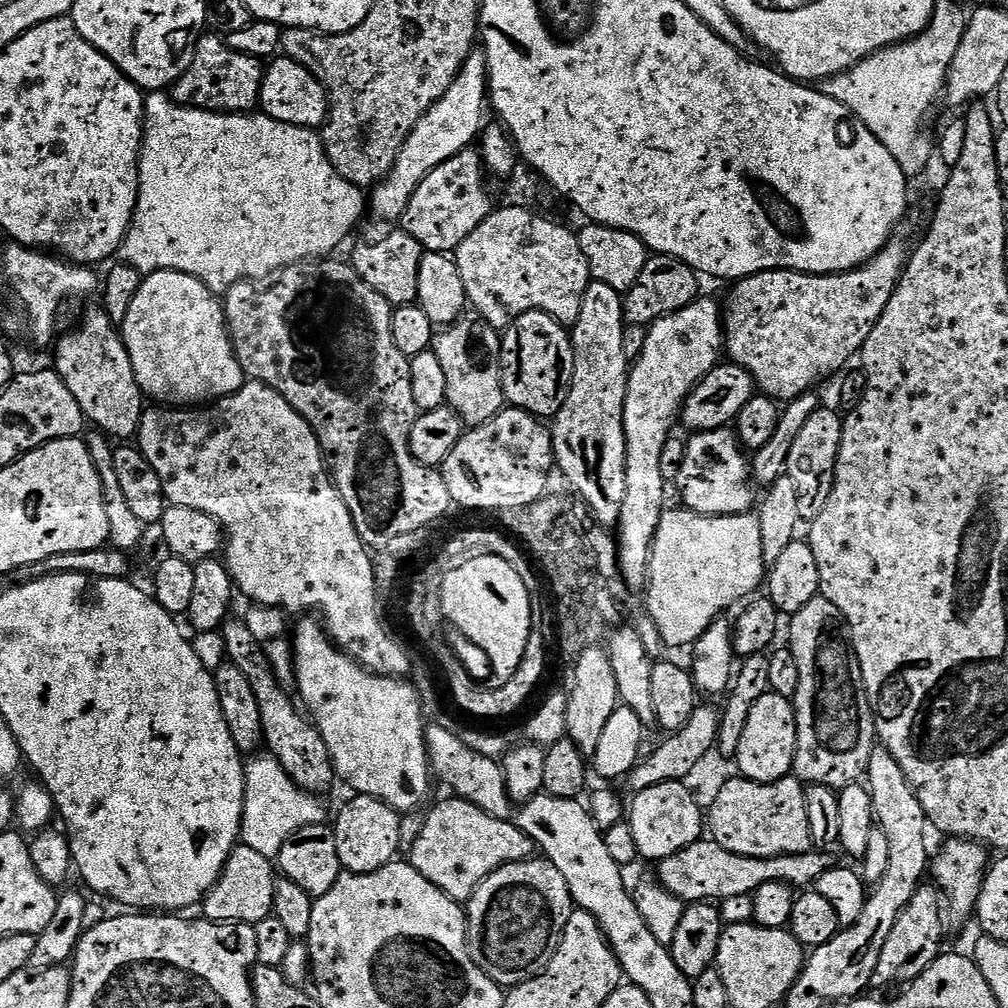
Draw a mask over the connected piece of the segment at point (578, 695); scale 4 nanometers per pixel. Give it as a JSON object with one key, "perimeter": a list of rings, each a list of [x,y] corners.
{"perimeter":[[[585,647],[583,654],[574,661],[572,672],[572,688],[568,692],[568,709],[566,710],[567,739],[574,741],[578,750],[586,758],[598,750],[598,741],[602,738],[602,730],[606,722],[610,722],[610,714],[618,707],[620,695],[614,682],[614,666],[610,666],[610,658],[603,647]]]}

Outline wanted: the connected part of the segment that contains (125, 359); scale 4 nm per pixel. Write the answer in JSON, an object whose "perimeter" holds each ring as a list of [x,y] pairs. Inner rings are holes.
{"perimeter":[[[96,306],[81,318],[73,332],[62,336],[54,344],[54,370],[62,382],[66,382],[66,390],[74,394],[78,406],[82,406],[85,421],[93,429],[117,441],[120,439],[120,442],[127,441],[124,440],[127,436],[135,437],[146,411],[146,397],[136,381],[121,329],[112,323],[103,307]]]}

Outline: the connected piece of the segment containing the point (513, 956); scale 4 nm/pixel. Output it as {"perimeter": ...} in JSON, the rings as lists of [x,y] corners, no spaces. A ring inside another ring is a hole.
{"perimeter":[[[529,858],[497,868],[466,901],[468,953],[474,966],[508,990],[534,979],[554,958],[572,911],[566,878],[549,860]]]}

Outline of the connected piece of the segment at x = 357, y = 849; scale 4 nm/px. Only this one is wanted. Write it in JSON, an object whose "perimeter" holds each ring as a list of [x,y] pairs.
{"perimeter":[[[356,794],[351,798],[353,800],[337,814],[336,824],[334,823],[341,869],[344,872],[373,872],[382,866],[393,863],[400,852],[398,830],[400,829],[401,813],[394,811],[389,804],[384,804],[381,800],[373,796]]]}

